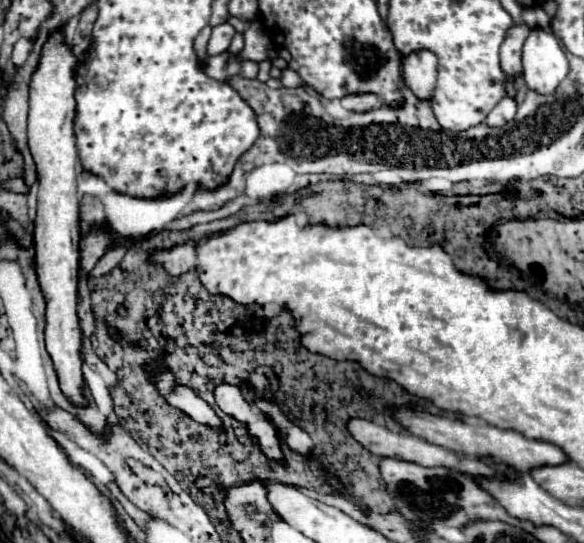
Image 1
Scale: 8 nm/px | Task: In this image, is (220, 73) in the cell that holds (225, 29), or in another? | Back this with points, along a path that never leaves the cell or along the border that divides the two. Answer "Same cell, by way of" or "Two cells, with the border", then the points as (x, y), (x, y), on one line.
Two cells, with the border (208, 56), (216, 56), (217, 54), (222, 54), (223, 52), (228, 51)

